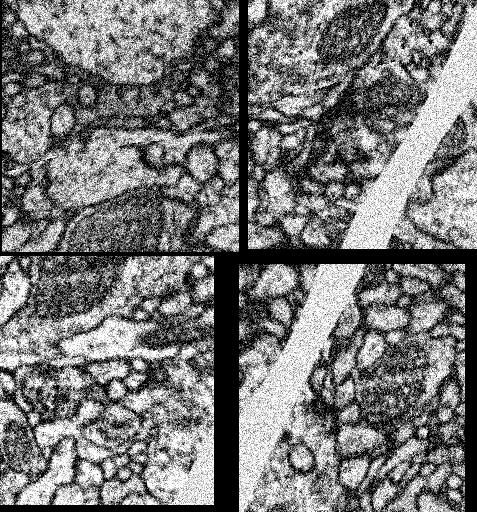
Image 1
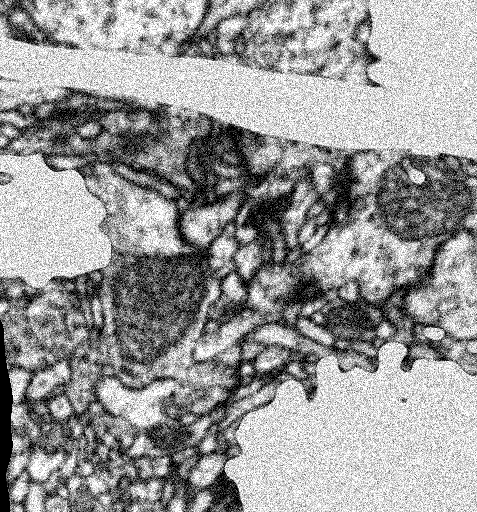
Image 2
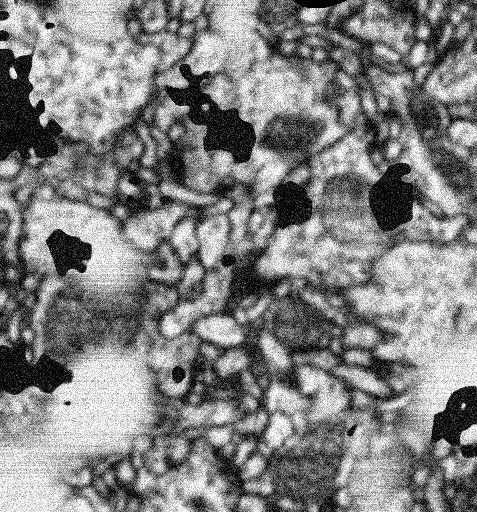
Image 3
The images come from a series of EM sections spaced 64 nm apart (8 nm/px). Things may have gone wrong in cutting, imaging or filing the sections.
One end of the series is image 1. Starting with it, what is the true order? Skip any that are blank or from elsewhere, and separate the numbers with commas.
1, 3, 2

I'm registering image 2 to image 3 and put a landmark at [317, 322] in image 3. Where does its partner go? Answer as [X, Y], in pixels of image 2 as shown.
[366, 318]

